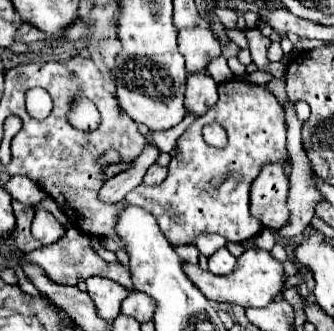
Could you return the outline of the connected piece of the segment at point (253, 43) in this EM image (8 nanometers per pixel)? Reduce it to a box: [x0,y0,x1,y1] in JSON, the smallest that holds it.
[245,30,271,72]

